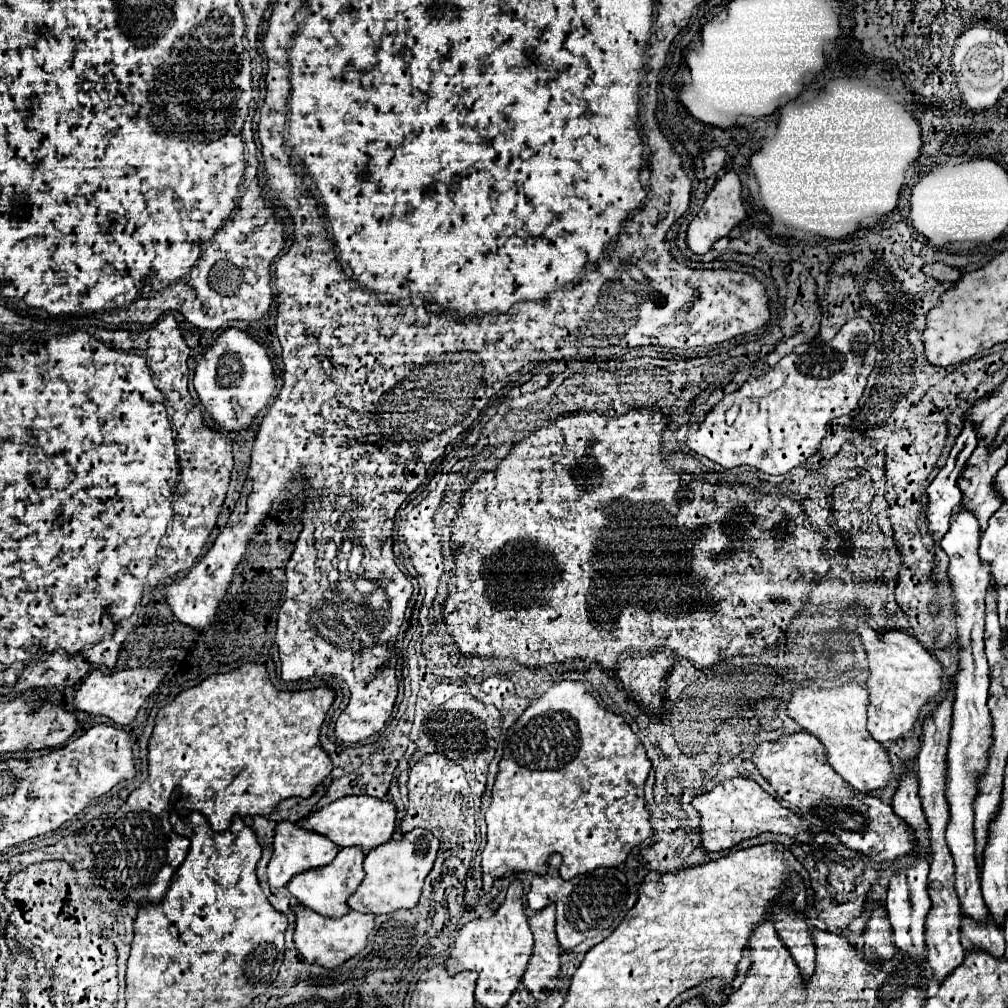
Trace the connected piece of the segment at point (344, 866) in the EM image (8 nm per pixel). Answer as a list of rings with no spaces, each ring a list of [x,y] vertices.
[[[355,846],[341,848],[331,864],[327,864],[325,868],[315,868],[311,872],[303,872],[303,874],[295,876],[287,888],[305,908],[309,908],[317,914],[329,916],[329,918],[341,918],[349,912],[347,898],[357,890],[357,886],[365,878],[363,860],[365,860],[365,852],[361,848],[355,848]]]

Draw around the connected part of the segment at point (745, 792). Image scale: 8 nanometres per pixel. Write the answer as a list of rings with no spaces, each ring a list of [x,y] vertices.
[[[733,778],[717,784],[713,790],[699,794],[691,800],[693,808],[701,814],[699,824],[699,846],[705,852],[725,852],[733,846],[741,844],[745,838],[753,838],[763,832],[793,836],[797,842],[807,844],[811,840],[811,832],[801,826],[801,818],[791,810],[783,808],[771,794],[767,794],[757,782],[747,778]]]

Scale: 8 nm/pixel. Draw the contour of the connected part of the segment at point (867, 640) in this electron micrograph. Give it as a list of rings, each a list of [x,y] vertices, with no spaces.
[[[859,620],[855,626],[855,634],[861,638],[869,662],[869,678],[865,684],[869,690],[867,730],[877,742],[887,746],[893,740],[911,734],[913,724],[919,720],[921,706],[943,692],[941,664],[905,632],[889,630],[885,634],[879,634],[863,620]]]

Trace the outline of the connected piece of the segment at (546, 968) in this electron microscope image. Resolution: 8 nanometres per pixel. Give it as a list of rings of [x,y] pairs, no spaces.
[[[555,904],[539,910],[529,922],[535,936],[535,952],[523,974],[523,984],[535,998],[539,998],[553,990],[553,980],[557,980],[561,966],[563,950],[555,936]]]

